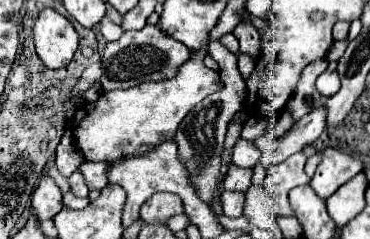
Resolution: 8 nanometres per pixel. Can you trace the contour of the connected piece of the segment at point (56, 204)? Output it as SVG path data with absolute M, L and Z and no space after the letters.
M43 176L37 190L33 192L33 212L37 214L37 218L43 220L51 220L61 208L63 208L63 198L61 198L61 190L55 184L53 178Z

